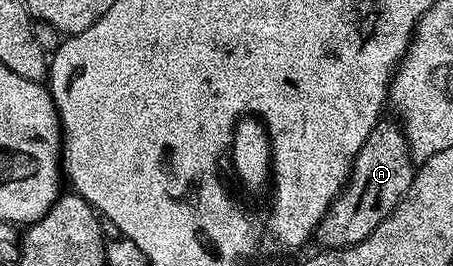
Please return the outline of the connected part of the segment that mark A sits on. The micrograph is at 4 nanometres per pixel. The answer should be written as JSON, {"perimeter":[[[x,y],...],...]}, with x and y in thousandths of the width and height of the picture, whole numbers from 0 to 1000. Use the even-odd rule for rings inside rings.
{"perimeter":[[[839,455],[823,496],[815,496],[815,526],[797,556],[797,571],[784,594],[775,624],[775,665],[751,729],[740,741],[740,759],[722,789],[713,835],[695,861],[695,895],[706,910],[706,929],[751,940],[755,925],[777,925],[797,902],[806,902],[876,782],[876,767],[903,722],[903,707],[916,673],[921,635],[918,598],[907,590],[907,560],[898,538],[898,508],[879,455]]]}

